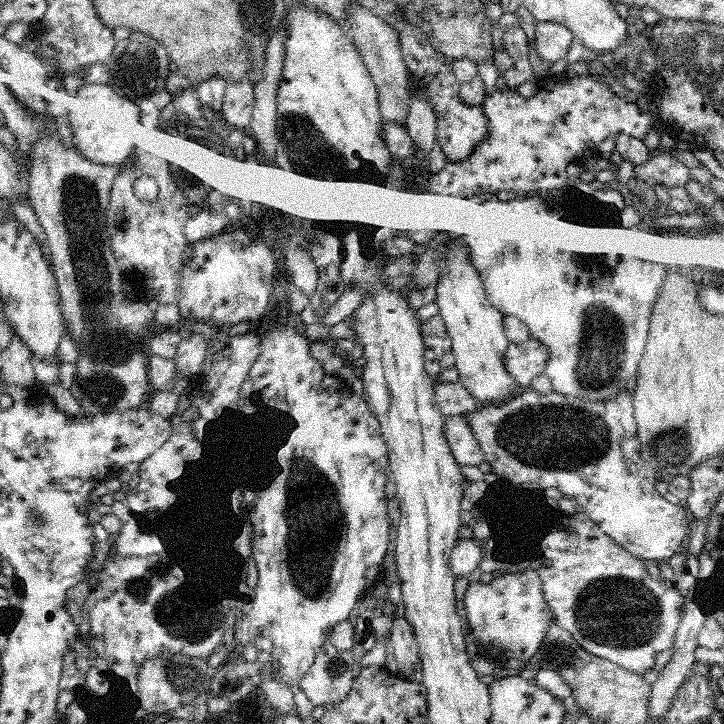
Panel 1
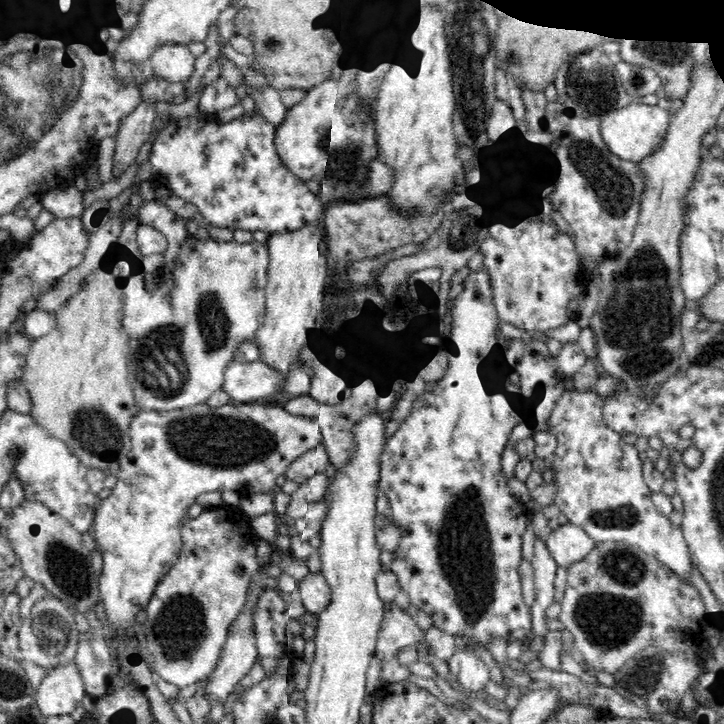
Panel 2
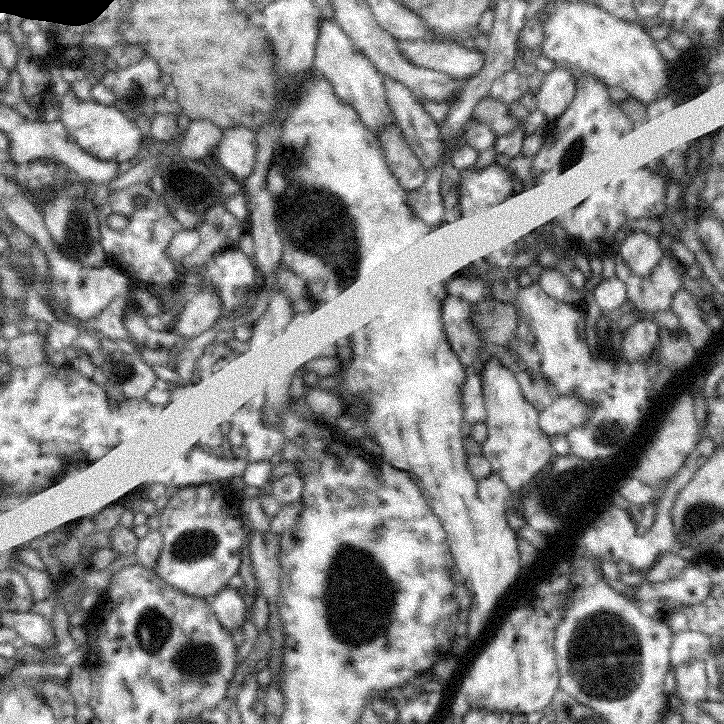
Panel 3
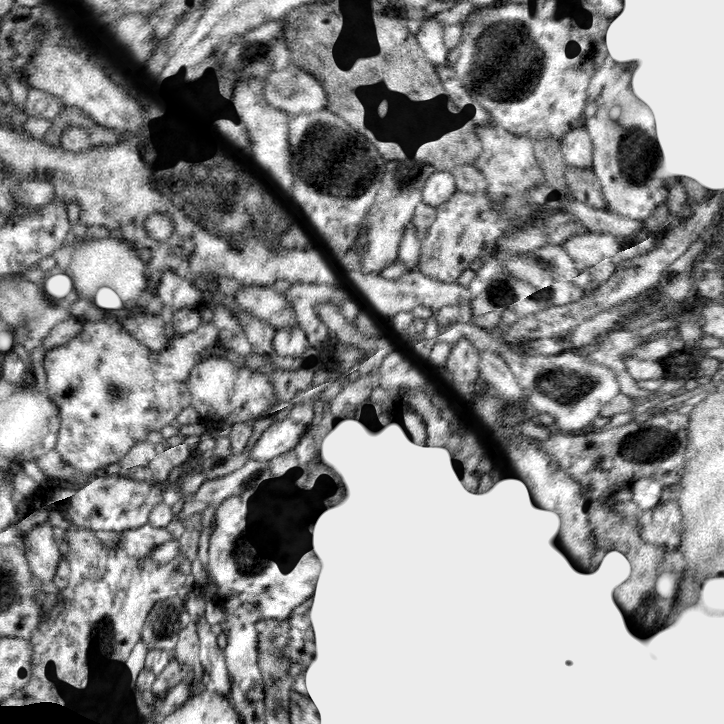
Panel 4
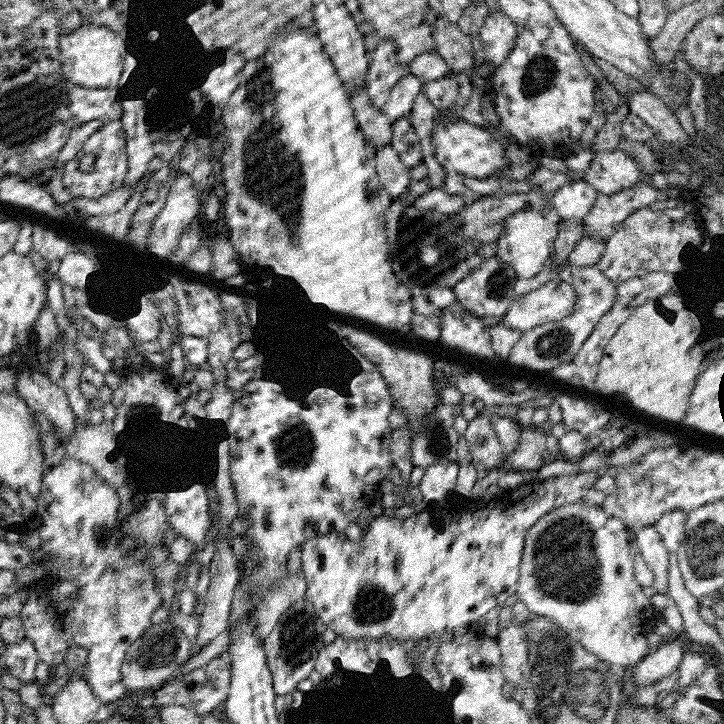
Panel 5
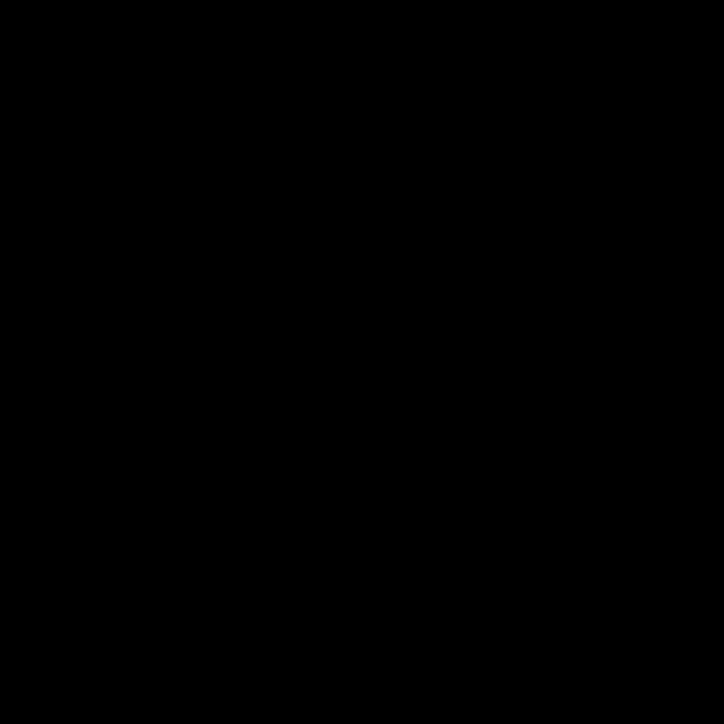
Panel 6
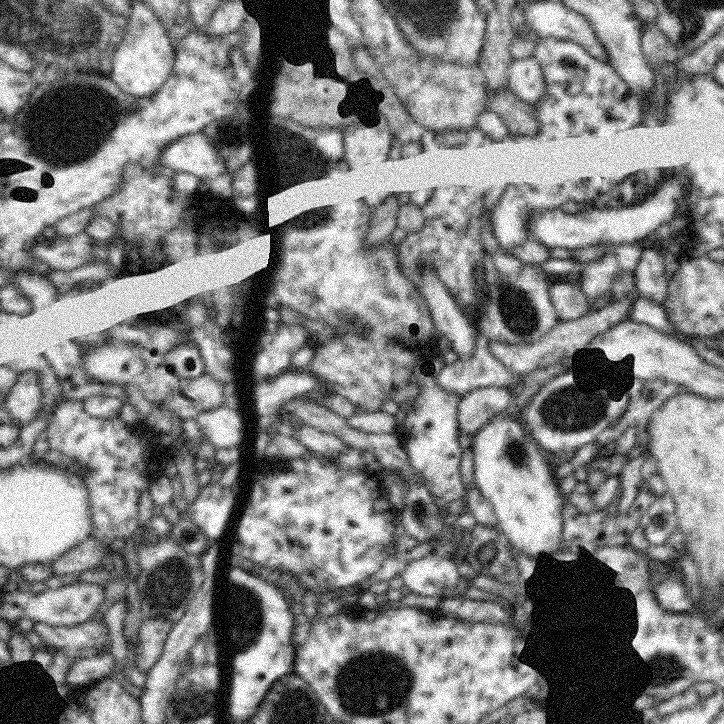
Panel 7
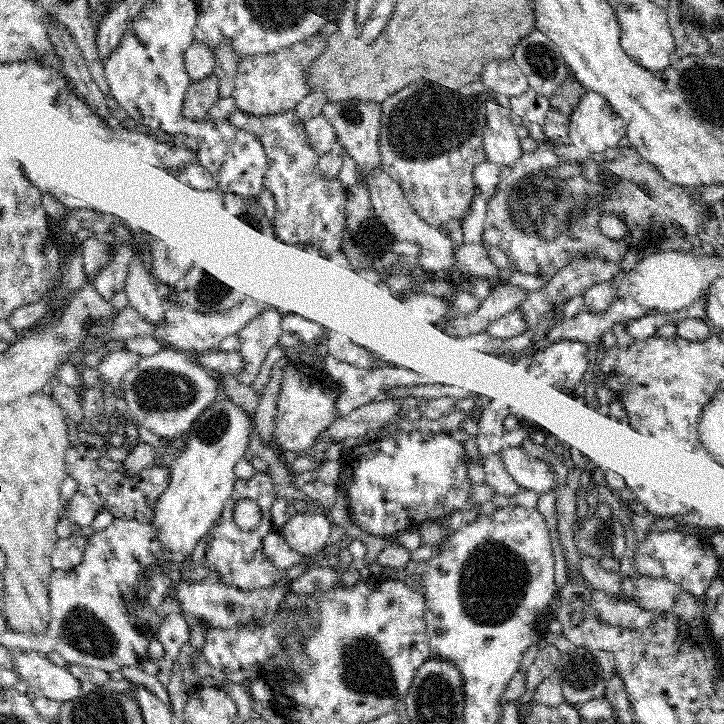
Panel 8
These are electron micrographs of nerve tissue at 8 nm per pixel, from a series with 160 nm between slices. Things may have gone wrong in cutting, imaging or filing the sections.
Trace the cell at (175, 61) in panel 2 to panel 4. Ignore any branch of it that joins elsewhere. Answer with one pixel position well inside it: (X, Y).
(577, 149)

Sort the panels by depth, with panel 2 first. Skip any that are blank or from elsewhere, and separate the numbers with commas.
2, 1, 3, 5, 7, 8, 4

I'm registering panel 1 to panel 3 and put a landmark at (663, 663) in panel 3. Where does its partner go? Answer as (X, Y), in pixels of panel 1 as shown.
(683, 624)

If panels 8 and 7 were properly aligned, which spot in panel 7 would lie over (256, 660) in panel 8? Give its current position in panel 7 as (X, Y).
(475, 694)

